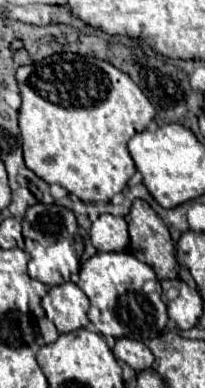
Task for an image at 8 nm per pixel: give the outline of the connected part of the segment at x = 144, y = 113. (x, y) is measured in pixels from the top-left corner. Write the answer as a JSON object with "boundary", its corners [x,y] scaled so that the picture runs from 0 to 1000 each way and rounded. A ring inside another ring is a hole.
{"boundary":[[[346,134],[249,139],[200,160],[102,170],[83,180],[83,211],[112,253],[93,330],[132,433],[229,474],[288,474],[405,521],[522,521],[580,500],[659,448],[659,418],[620,387],[620,366],[668,340],[698,340],[756,299],[756,278],[688,227],[522,155]]]}

